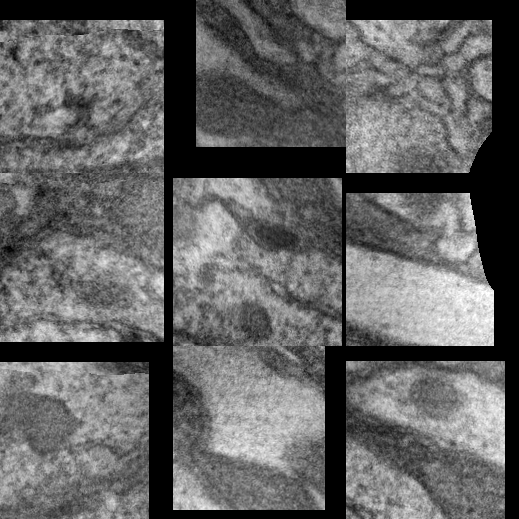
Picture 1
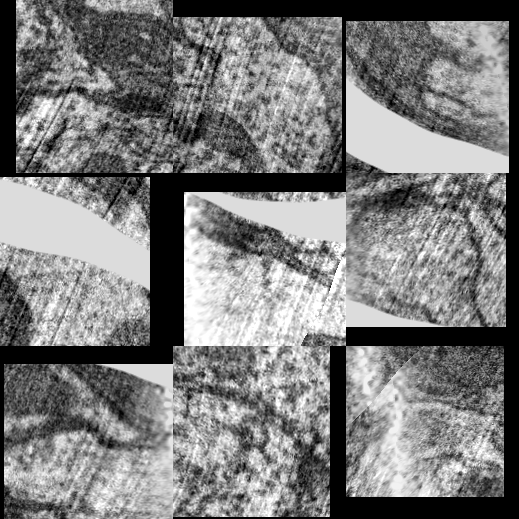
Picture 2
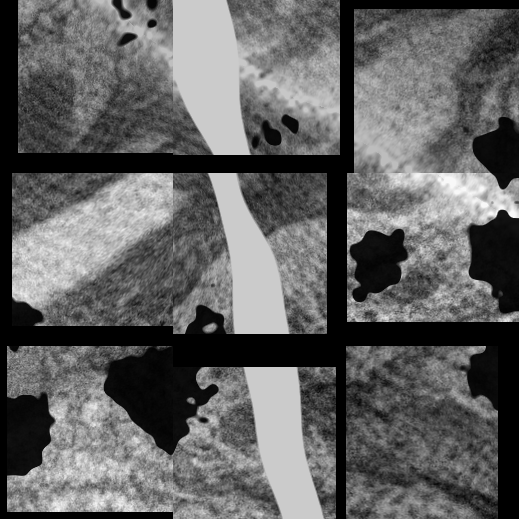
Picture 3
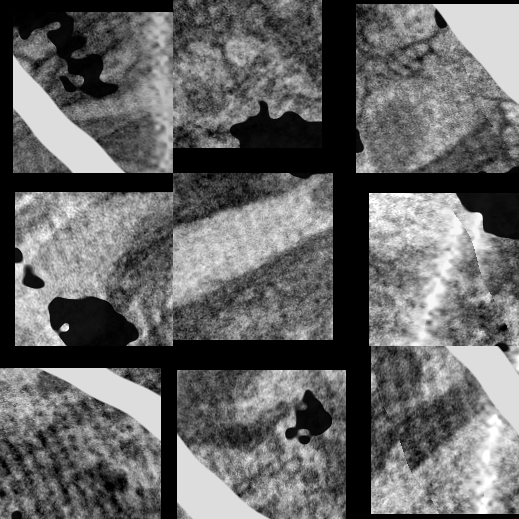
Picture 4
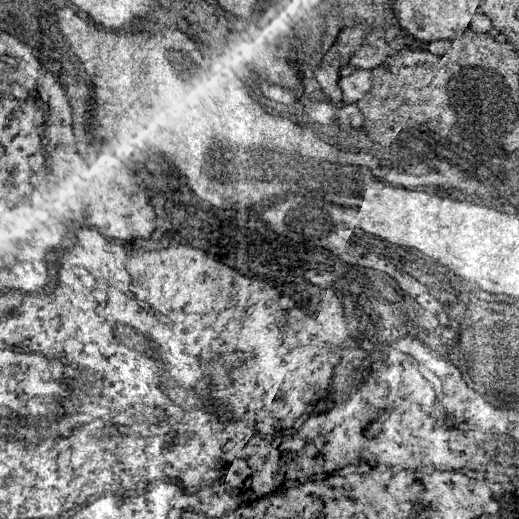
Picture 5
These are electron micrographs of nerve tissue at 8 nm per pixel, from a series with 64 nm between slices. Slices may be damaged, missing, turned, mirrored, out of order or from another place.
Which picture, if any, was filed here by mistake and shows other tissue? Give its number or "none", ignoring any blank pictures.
none

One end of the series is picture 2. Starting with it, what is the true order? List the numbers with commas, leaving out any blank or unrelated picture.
2, 1, 4, 3, 5

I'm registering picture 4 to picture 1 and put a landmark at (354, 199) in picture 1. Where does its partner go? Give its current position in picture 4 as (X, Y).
(454, 157)

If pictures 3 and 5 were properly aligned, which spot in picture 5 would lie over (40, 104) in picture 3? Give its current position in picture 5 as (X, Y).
(487, 102)

